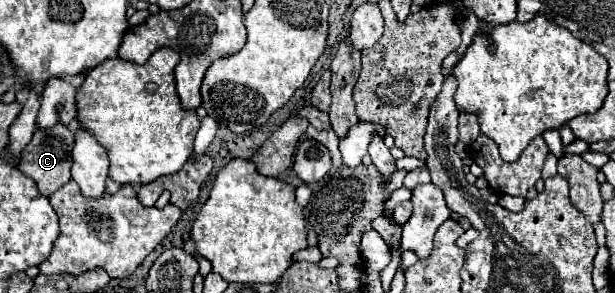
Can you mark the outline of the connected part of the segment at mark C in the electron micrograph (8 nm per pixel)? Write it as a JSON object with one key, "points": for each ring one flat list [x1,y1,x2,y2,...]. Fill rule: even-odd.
{"points":[[54,125,54,129,36,129,32,141,22,151,22,159,18,163,18,169,36,181,38,191,44,197,50,197,50,193,58,191,62,185,70,181,70,149,74,145,74,133,66,125]]}

